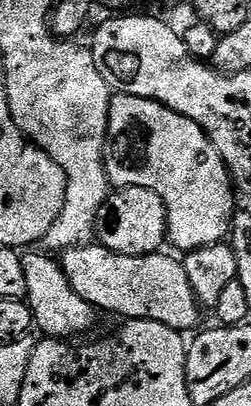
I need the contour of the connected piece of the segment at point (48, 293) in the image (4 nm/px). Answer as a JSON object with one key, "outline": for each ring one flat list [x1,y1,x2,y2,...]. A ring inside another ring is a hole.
{"outline":[[29,250,21,255,28,292,25,301,32,310,34,325,46,337,66,340,78,337,77,334,87,331,94,324,97,311,71,288,58,259,48,253,35,251]]}

